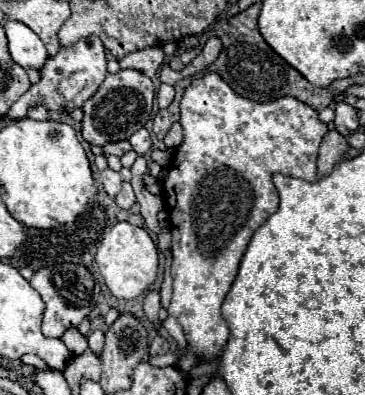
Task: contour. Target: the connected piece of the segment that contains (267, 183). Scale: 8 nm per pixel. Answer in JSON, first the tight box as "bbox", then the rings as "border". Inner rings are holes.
{"bbox":[162,72,328,362],"border":[[[208,72],[194,78],[184,90],[180,100],[180,124],[184,140],[174,154],[172,166],[162,182],[166,192],[166,206],[172,232],[172,300],[168,314],[174,316],[186,334],[190,350],[200,356],[202,362],[212,362],[222,354],[228,342],[228,326],[220,314],[222,302],[238,274],[240,260],[248,248],[252,234],[266,222],[270,214],[278,210],[278,192],[272,184],[272,176],[282,172],[284,176],[316,180],[318,146],[328,132],[328,126],[320,122],[318,112],[294,96],[282,96],[270,102],[256,102],[236,94],[216,72]]]}

